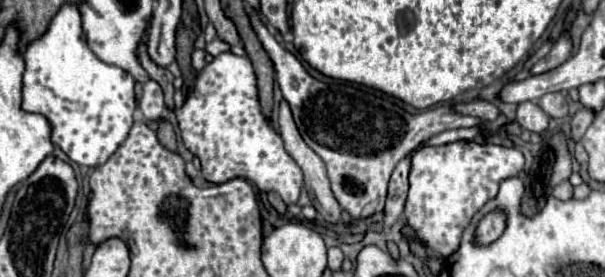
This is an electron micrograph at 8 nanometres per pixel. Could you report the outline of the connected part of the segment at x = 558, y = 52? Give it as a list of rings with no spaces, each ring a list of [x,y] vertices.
[[[565,31],[565,33],[561,33],[561,37],[555,41],[555,45],[553,45],[551,51],[549,51],[549,55],[543,57],[543,59],[539,59],[539,61],[533,65],[531,73],[533,73],[533,75],[539,75],[539,73],[545,73],[545,71],[549,71],[549,69],[559,67],[563,61],[567,61],[567,57],[571,57],[571,49],[573,49],[573,41],[571,41],[569,33]]]

